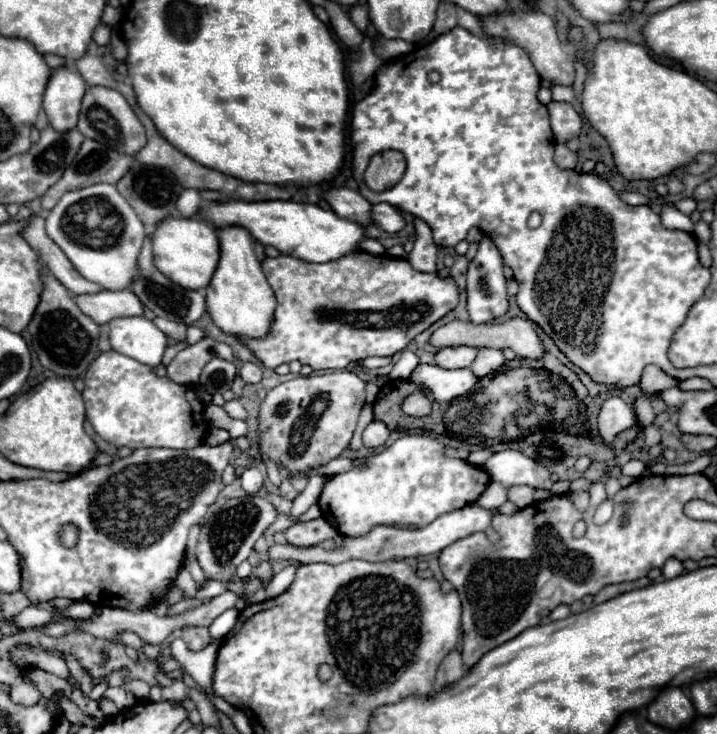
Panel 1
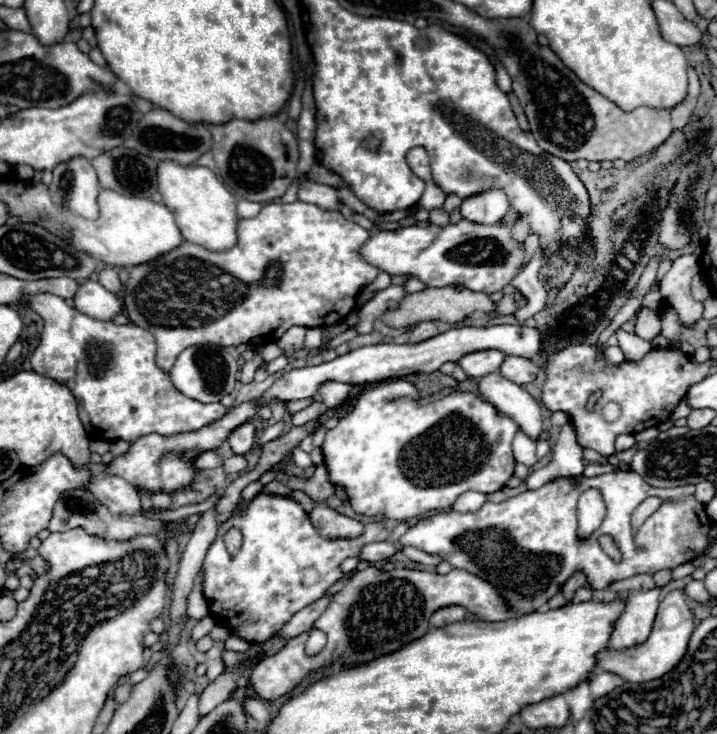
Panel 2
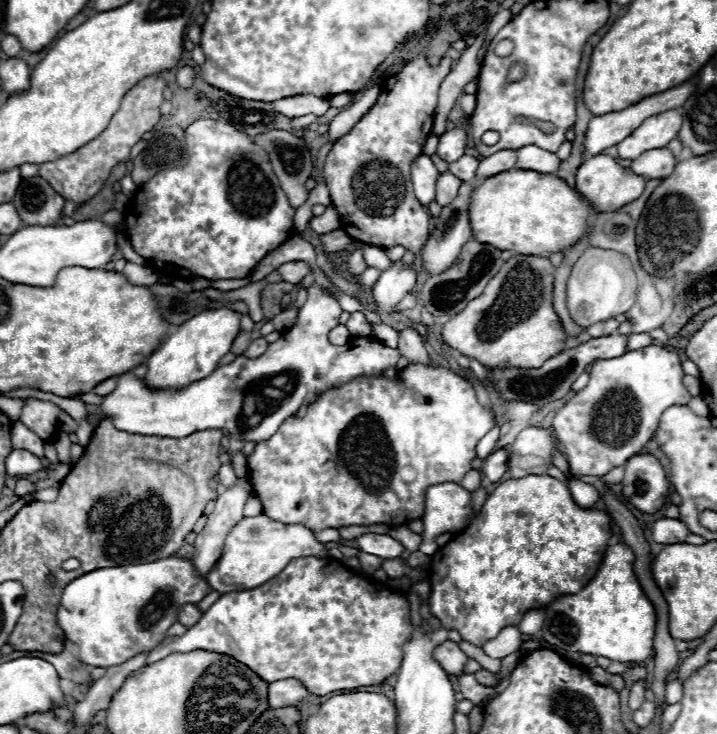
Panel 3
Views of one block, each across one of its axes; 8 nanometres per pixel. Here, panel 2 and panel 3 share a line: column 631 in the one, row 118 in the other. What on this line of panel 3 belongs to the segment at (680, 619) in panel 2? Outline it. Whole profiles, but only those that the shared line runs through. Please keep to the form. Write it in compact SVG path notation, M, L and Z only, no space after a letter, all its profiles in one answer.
M668 110L646 118L628 138L618 144L618 156L624 160L634 160L642 152L652 148L664 148L680 132L682 116L676 110Z

